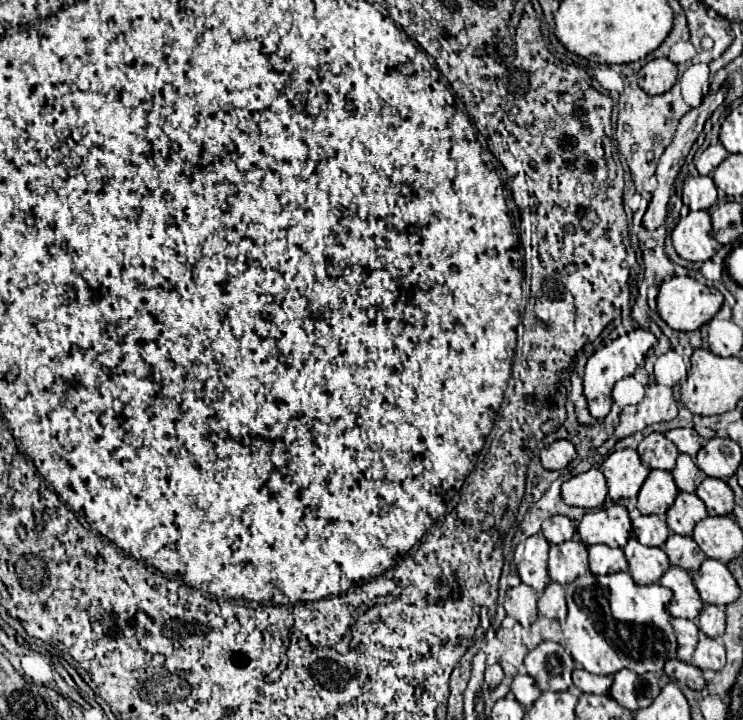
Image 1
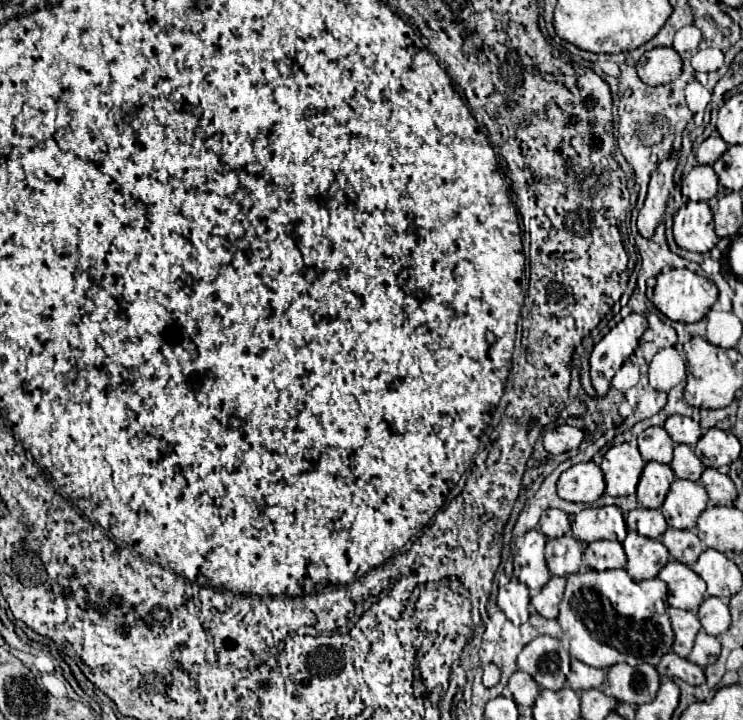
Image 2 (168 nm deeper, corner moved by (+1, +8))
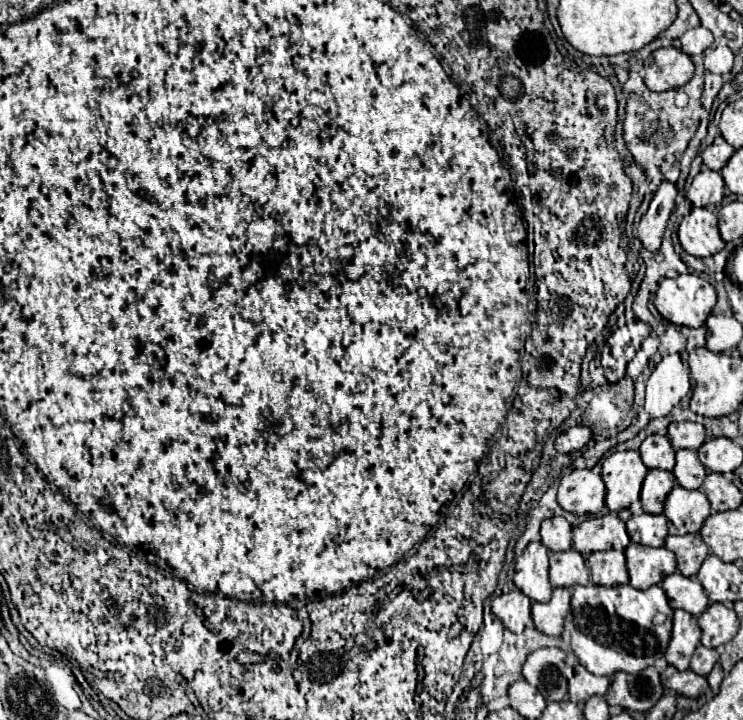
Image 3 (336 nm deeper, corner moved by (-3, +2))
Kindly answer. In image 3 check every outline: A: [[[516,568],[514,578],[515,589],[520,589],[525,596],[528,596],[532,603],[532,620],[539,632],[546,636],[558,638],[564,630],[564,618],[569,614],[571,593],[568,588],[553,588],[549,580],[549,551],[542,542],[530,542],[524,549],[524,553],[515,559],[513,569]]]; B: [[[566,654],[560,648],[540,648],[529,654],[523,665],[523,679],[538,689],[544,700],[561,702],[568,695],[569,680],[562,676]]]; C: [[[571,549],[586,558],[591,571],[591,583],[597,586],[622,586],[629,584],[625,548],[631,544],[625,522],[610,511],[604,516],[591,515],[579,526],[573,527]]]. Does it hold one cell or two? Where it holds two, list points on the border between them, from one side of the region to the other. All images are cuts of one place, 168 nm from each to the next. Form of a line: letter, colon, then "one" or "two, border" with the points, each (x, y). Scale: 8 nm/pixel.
A: two, border (553, 588), (548, 601), (534, 602)
B: one
C: two, border (624, 551), (612, 548), (592, 551), (586, 558)

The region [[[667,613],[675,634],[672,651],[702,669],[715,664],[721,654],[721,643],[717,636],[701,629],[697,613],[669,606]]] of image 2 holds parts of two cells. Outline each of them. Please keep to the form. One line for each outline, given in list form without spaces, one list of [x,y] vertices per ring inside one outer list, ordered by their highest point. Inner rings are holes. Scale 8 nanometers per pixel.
[[[669,606],[667,613],[675,634],[672,651],[682,658],[687,658],[692,651],[698,631],[701,629],[698,615],[692,611]]]
[[[700,629],[687,660],[698,664],[702,669],[715,664],[721,654],[721,643],[716,637],[717,636],[707,634],[703,629]]]

